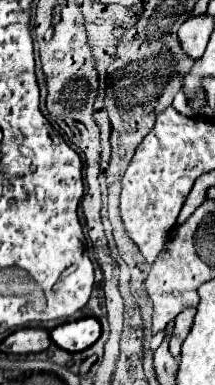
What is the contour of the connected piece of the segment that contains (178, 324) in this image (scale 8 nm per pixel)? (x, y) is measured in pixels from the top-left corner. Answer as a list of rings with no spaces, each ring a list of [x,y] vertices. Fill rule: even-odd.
[[[187,308],[183,310],[177,318],[175,318],[175,328],[173,328],[173,336],[169,342],[169,352],[177,358],[181,354],[181,344],[187,338],[191,326],[193,326],[193,316],[195,316],[195,308]]]

